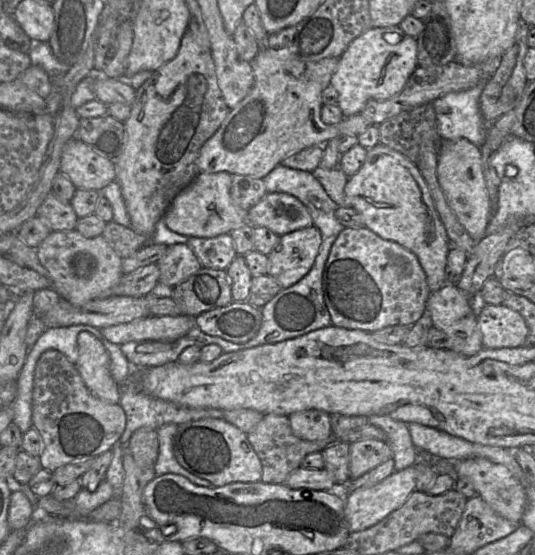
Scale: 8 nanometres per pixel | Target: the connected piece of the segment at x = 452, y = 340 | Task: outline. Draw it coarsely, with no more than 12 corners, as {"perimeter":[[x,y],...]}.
{"perimeter":[[445,284],[426,304],[430,326],[470,357],[482,334],[470,300]]}

